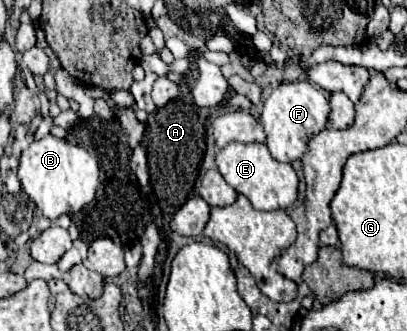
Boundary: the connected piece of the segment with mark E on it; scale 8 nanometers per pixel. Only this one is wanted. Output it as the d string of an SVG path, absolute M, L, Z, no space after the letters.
M229 143L217 153L217 167L227 185L245 195L259 211L287 209L297 199L299 179L289 163L275 161L263 143Z

